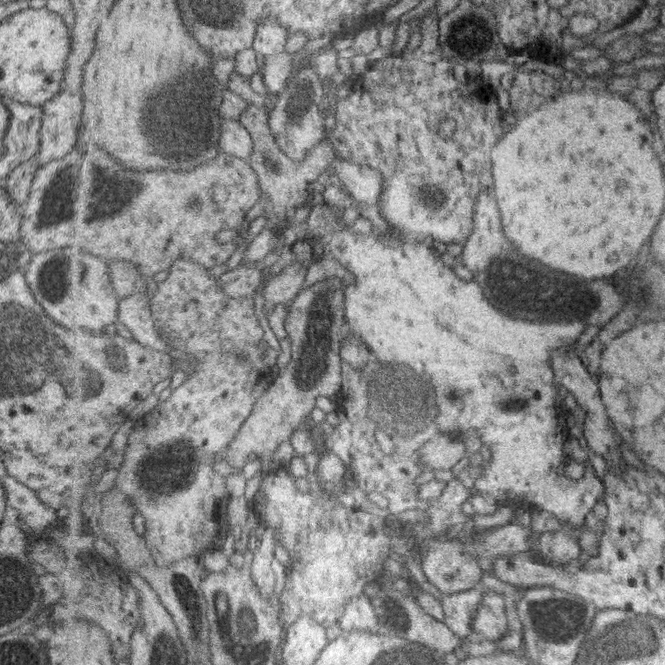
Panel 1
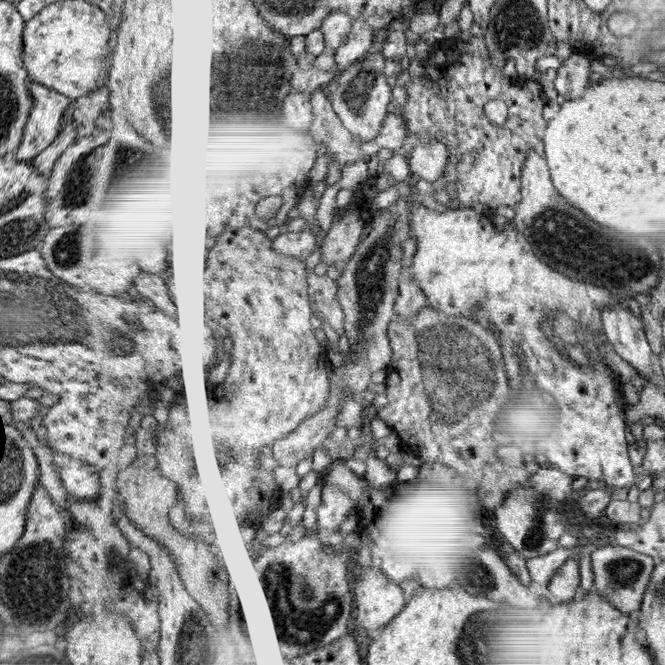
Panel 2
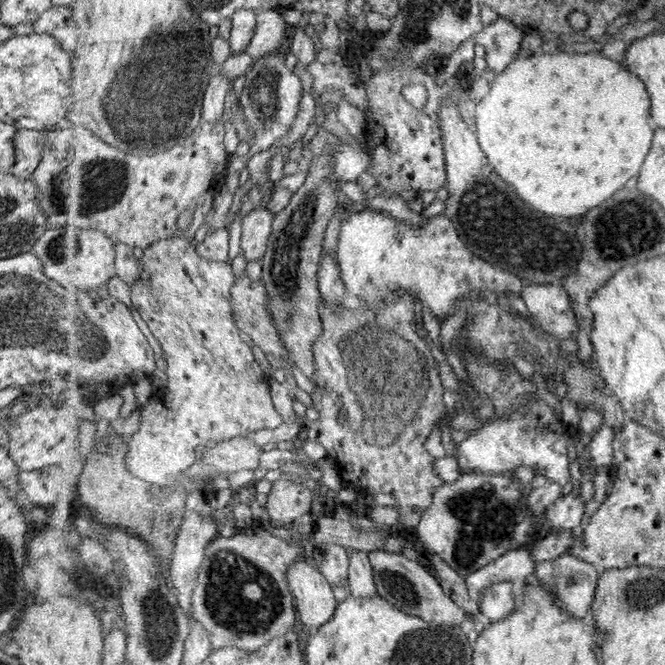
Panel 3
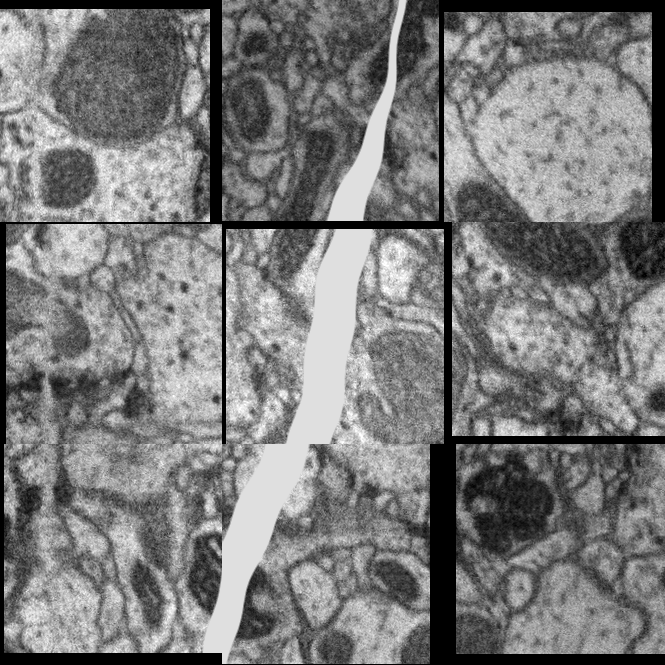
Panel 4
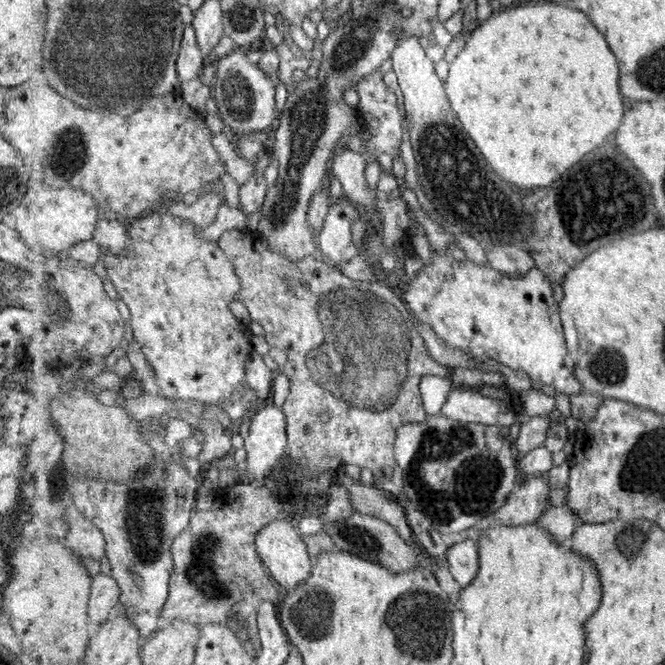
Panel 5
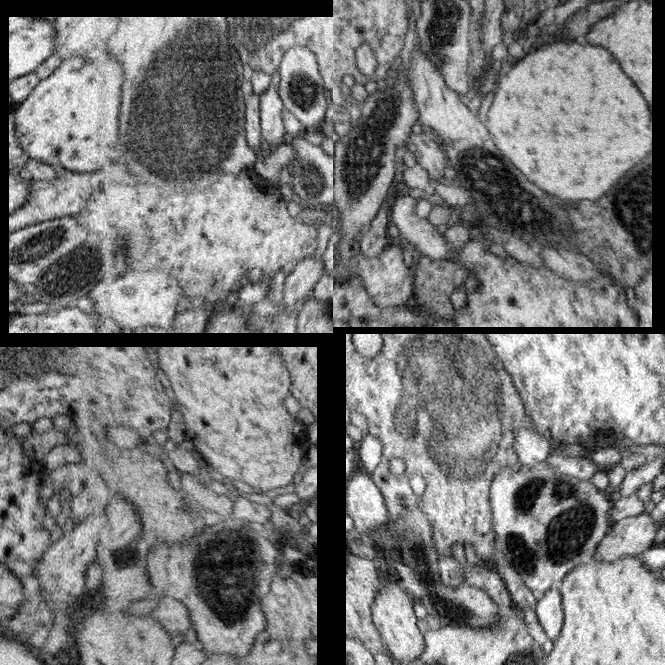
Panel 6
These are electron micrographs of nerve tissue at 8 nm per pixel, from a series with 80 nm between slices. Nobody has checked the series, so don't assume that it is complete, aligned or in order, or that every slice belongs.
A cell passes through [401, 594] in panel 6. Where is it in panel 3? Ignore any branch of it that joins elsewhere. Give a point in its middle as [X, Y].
[316, 603]

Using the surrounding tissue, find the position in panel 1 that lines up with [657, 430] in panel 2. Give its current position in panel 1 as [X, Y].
[592, 446]

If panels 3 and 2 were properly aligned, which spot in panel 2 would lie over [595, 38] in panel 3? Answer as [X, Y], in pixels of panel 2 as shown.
[658, 63]

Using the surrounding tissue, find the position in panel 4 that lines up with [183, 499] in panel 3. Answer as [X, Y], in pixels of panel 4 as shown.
[162, 482]

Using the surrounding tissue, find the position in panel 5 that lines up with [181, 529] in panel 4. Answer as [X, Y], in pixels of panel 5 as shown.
[173, 523]

